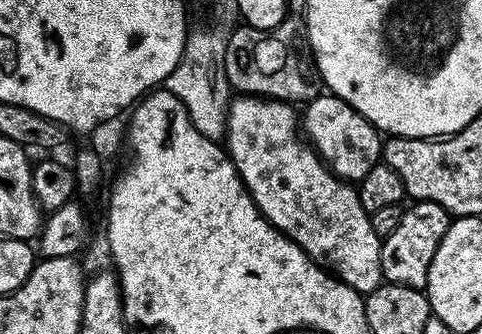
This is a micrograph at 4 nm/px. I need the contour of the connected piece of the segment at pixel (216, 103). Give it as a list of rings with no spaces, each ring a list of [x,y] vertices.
[[[204,33],[201,37],[193,36],[189,44],[184,47],[184,54],[178,63],[178,67],[174,67],[174,71],[170,71],[166,88],[170,90],[178,99],[182,99],[182,107],[186,107],[186,115],[190,115],[190,123],[194,123],[194,127],[198,127],[198,131],[202,131],[202,135],[206,135],[206,139],[217,143],[225,140],[228,131],[228,106],[230,104],[230,86],[226,79],[226,37],[220,33]]]

